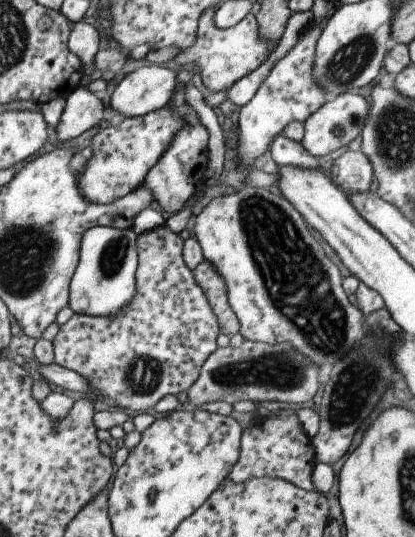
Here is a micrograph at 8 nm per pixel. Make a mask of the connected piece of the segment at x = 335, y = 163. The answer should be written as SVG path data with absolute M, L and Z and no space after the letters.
M344 151L332 160L327 172L331 180L346 194L368 192L373 171L367 157L360 151Z

